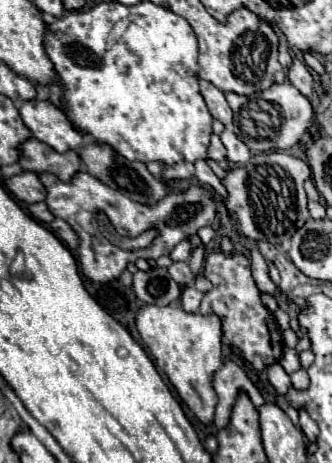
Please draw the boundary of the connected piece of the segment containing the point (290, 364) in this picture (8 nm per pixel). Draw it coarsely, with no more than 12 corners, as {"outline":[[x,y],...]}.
{"outline":[[293,348],[283,350],[279,364],[287,374],[301,368],[299,354]]}

